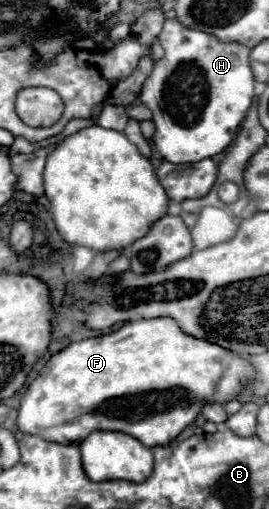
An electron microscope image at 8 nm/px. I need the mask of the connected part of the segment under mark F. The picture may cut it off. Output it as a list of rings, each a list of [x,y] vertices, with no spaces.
[[[165,316],[137,320],[111,334],[73,342],[51,356],[21,400],[17,428],[25,434],[37,434],[61,444],[65,444],[65,440],[81,442],[93,430],[119,430],[133,434],[133,438],[145,446],[165,446],[195,422],[205,404],[227,404],[237,400],[239,394],[247,392],[249,380],[253,380],[253,364],[249,364],[249,356],[229,352],[219,344],[209,344],[209,340],[185,336],[179,324]]]

